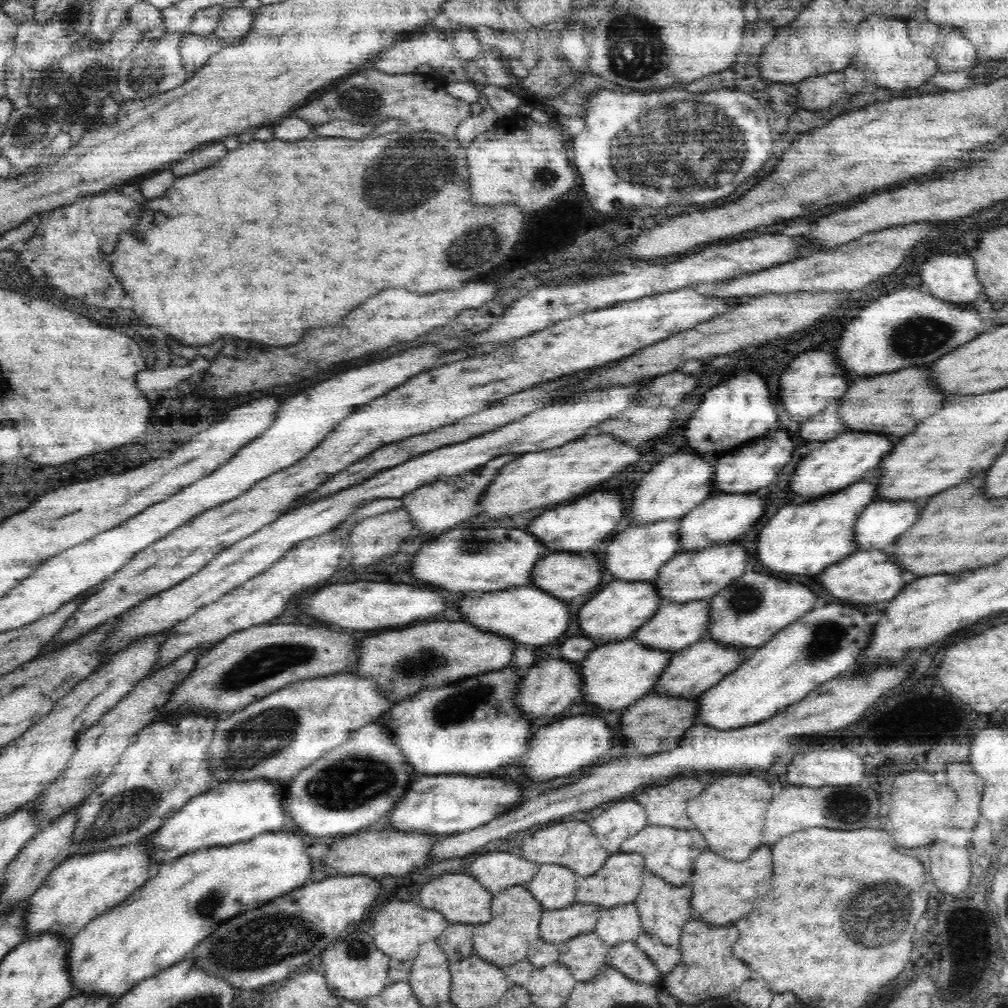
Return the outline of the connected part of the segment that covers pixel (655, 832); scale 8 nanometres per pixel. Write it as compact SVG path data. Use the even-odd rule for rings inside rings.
M649 824L644 830L628 837L622 843L622 852L640 852L644 856L645 866L648 866L646 870L664 878L668 884L680 886L688 884L694 861L700 856L704 846L708 846L708 844L698 830L680 830L671 826Z

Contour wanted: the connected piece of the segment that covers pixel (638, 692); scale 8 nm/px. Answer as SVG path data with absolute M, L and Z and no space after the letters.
M633 637L600 644L579 663L583 678L581 699L591 703L593 710L602 713L626 710L654 691L673 654L648 647Z

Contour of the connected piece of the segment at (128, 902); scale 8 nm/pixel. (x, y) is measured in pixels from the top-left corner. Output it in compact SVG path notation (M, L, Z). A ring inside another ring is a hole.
M268 832L236 846L208 847L160 864L154 878L71 938L68 973L75 994L120 997L136 983L187 959L226 920L304 886L314 865L306 848L298 834Z

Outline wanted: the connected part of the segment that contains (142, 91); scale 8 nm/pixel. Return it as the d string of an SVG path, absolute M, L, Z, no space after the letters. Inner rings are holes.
M176 31L166 33L158 39L142 38L134 50L120 62L120 76L118 76L118 92L128 100L146 100L176 86L182 86L188 76L180 56L180 40L186 32Z

